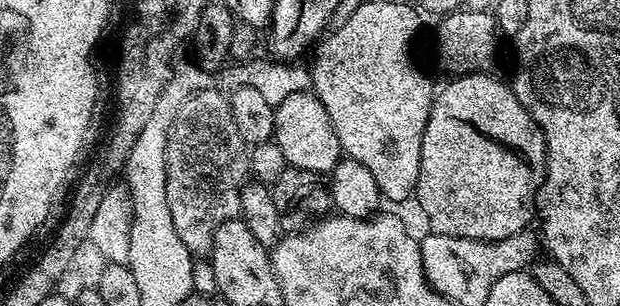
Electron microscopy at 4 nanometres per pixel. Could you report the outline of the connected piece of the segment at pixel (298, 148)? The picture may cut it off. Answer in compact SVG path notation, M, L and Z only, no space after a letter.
M313 91L290 94L277 105L272 140L278 144L280 151L284 151L287 166L304 171L328 175L344 157L340 139L336 139L336 131L332 127L332 119L328 119L324 103L320 103Z

